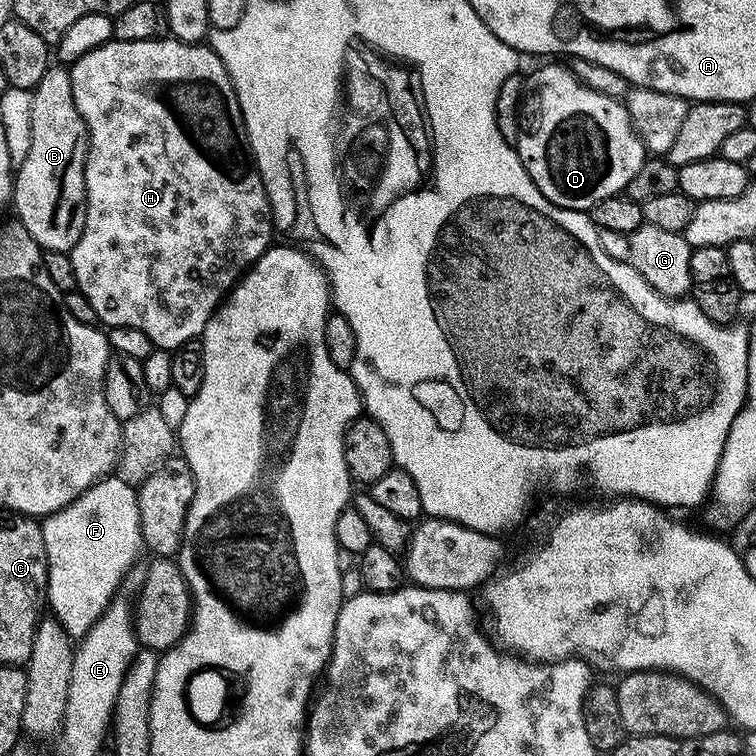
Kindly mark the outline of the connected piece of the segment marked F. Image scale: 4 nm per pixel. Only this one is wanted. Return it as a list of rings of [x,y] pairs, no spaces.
[[[112,474],[105,479],[97,480],[94,486],[90,486],[82,495],[78,498],[74,498],[74,502],[70,502],[62,510],[43,517],[44,541],[46,542],[46,554],[48,555],[48,590],[46,593],[46,604],[49,609],[52,607],[51,615],[64,627],[64,631],[68,633],[69,637],[82,638],[92,629],[94,622],[98,622],[100,615],[108,609],[109,604],[112,603],[114,597],[119,593],[116,591],[119,590],[120,583],[124,580],[124,575],[131,570],[132,563],[139,558],[140,552],[142,553],[144,539],[142,538],[142,530],[140,529],[140,515],[138,514],[136,494],[137,489],[133,487],[133,485],[122,482],[119,476]]]

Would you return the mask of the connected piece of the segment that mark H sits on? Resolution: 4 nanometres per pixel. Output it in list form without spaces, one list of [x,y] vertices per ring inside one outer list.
[[[113,38],[107,44],[98,46],[98,50],[90,50],[90,54],[78,58],[78,62],[71,65],[70,71],[74,106],[78,114],[82,114],[88,131],[88,157],[84,163],[86,222],[70,253],[76,288],[93,306],[101,325],[108,328],[134,326],[134,330],[142,330],[142,334],[146,334],[146,338],[150,338],[157,349],[181,348],[183,344],[203,337],[209,318],[216,313],[236,281],[255,264],[263,252],[268,251],[274,237],[272,207],[268,204],[260,171],[256,169],[248,150],[244,119],[226,66],[222,66],[216,51],[204,42],[187,44],[171,38],[122,42]]]

